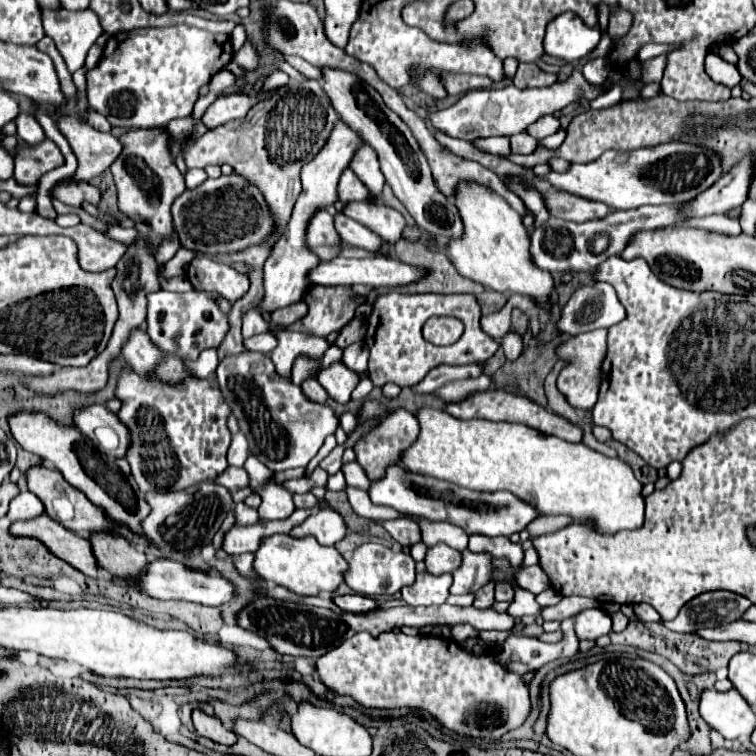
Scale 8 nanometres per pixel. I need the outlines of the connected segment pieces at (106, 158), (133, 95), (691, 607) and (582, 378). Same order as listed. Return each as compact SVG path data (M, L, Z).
M61 115L55 121L79 159L79 167L71 177L73 181L85 183L101 177L117 159L117 155L121 155L123 147L111 133L101 133L87 123L81 123L77 117L69 115Z
M175 25L167 29L135 29L117 33L107 41L107 47L95 69L87 73L87 101L89 107L109 119L109 123L127 129L151 129L167 127L175 117L187 117L193 111L193 103L199 95L199 87L209 83L211 77L221 71L233 57L231 39L217 37L209 31Z
M711 591L691 599L673 621L663 621L663 625L681 633L691 633L701 627L719 627L723 623L739 621L749 605L749 599L731 591Z
M595 329L591 333L581 333L577 337L571 337L569 341L559 343L555 349L557 357L565 361L565 367L561 369L557 377L557 389L565 395L569 405L575 409L579 420L592 427L594 424L592 418L587 416L587 411L593 409L597 401L605 351L607 351L607 329Z

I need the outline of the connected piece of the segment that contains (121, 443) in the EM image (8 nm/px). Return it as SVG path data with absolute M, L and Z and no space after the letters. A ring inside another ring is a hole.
M87 405L75 409L73 423L87 435L99 451L109 457L125 457L129 447L129 429L105 405Z

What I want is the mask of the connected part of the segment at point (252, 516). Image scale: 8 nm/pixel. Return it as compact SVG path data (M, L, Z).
M239 503L235 507L235 517L237 517L237 525L255 525L259 521L257 509L247 507L245 503Z

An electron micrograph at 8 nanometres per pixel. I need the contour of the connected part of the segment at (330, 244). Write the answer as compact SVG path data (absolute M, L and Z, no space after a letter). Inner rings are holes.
M315 211L311 223L307 223L307 245L319 255L321 261L335 259L339 255L339 235L333 227L333 217L323 211Z

